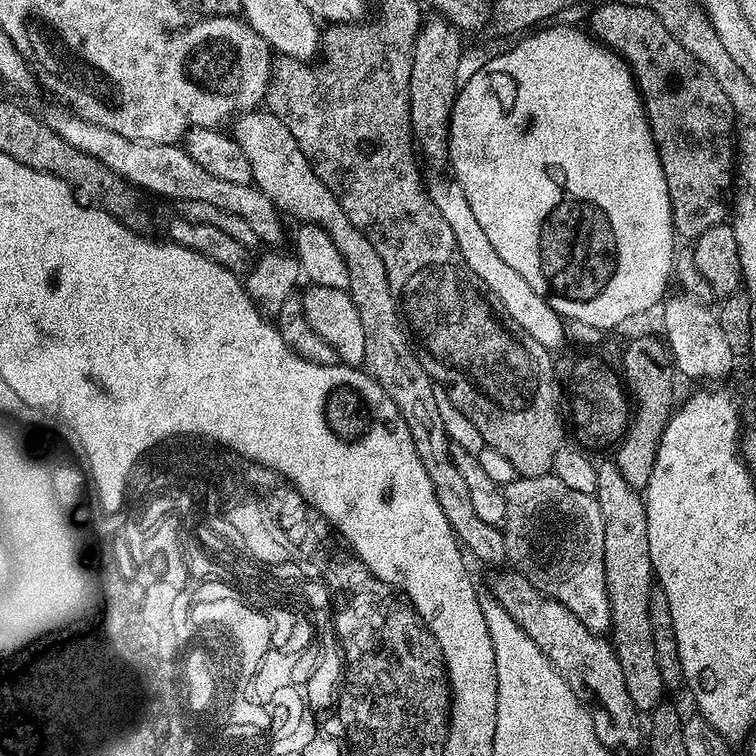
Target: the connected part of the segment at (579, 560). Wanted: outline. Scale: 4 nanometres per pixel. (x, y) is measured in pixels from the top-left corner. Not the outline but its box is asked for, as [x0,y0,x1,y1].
[502,476,612,633]

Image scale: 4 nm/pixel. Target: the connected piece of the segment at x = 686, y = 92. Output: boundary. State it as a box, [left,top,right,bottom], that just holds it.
[590,2,738,242]

